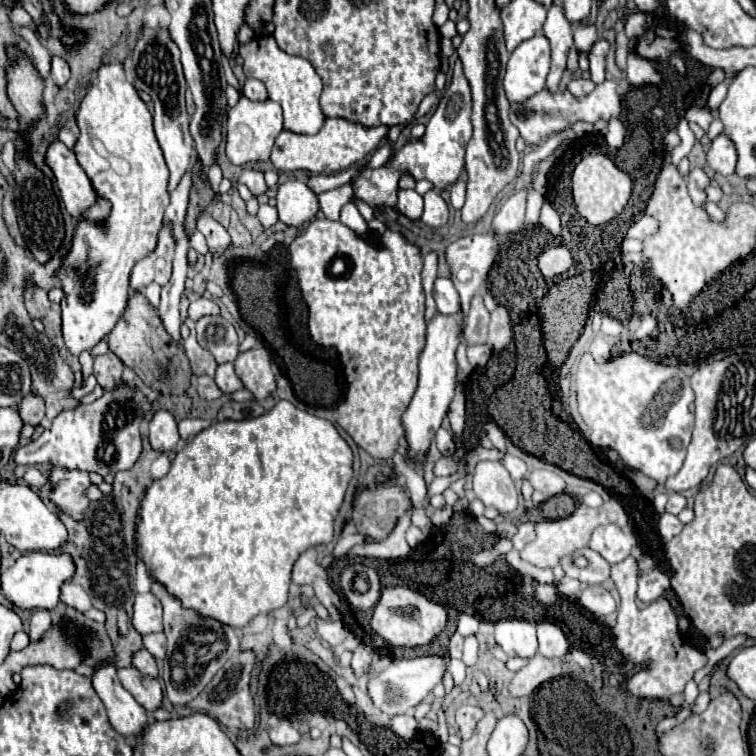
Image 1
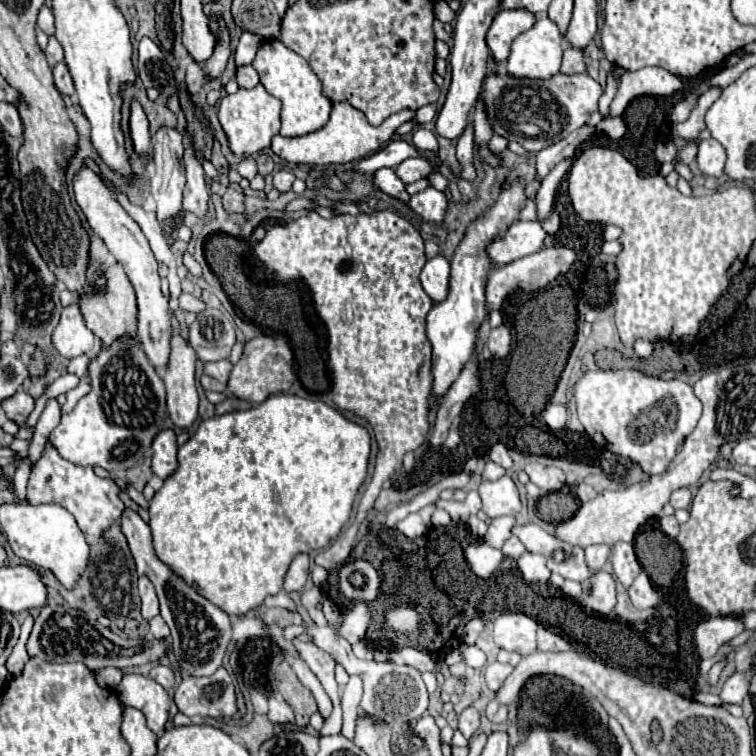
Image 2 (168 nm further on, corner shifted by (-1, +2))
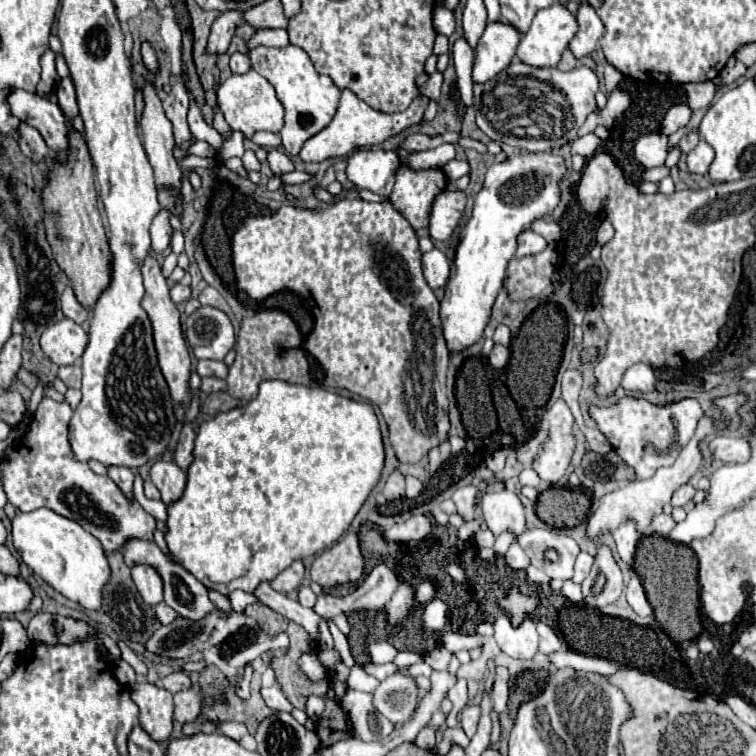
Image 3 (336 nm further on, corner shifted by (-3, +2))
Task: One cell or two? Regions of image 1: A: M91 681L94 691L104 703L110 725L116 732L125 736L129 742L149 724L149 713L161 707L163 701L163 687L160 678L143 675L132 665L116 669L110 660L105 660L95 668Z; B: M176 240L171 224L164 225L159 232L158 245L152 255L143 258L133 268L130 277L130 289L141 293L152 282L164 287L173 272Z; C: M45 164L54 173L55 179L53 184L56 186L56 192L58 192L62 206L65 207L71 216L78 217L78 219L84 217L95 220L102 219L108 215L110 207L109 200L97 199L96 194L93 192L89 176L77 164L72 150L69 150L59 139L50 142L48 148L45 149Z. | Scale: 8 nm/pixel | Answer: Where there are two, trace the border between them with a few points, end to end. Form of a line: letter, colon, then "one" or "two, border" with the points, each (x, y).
A: two, border (117, 669), (116, 674), (121, 685), (148, 713)
B: one
C: one

